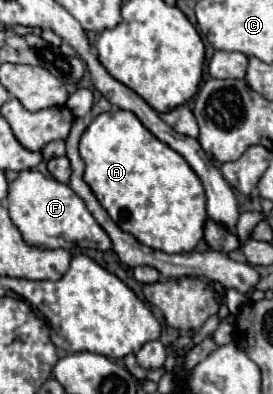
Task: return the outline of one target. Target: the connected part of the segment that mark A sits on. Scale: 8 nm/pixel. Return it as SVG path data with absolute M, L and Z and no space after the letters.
M116 109L100 113L86 127L80 139L80 157L86 163L84 181L94 191L100 205L108 211L112 221L126 233L134 235L142 245L164 251L164 253L188 253L204 235L206 221L206 195L198 175L190 169L180 153L158 141L134 113Z

